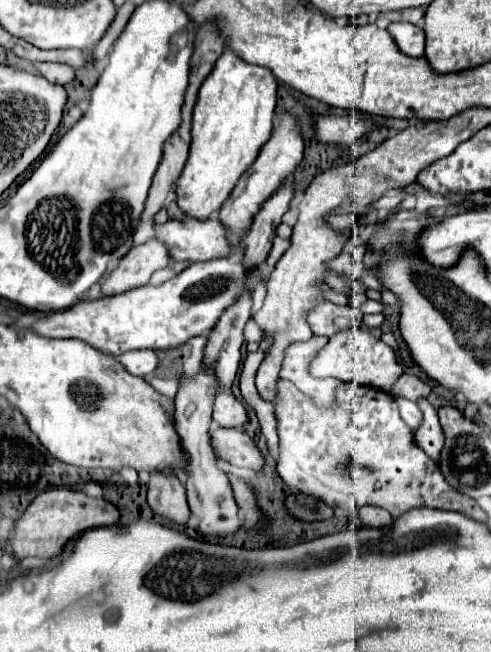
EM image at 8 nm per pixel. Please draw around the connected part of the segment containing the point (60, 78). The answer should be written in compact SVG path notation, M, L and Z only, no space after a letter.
M36 63L36 69L50 83L66 85L66 83L70 83L74 79L74 69L70 65L62 65L62 63Z

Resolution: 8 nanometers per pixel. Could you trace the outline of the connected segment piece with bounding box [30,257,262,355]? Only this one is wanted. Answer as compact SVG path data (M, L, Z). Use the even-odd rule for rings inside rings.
M222 257L216 261L200 261L200 263L192 263L180 275L172 277L170 281L166 281L158 287L144 285L144 287L130 289L120 295L102 297L102 299L94 299L94 301L82 301L66 311L36 319L30 325L30 329L34 329L36 335L48 337L48 339L80 339L80 341L96 347L98 351L110 353L110 355L122 355L126 351L144 349L144 347L154 347L154 349L180 347L186 339L200 335L200 333L208 333L214 327L214 323L218 321L218 317L222 315L222 311L228 305L232 305L244 289L252 291L260 281L262 281L260 269L248 271L248 277L246 277L246 269L244 269L240 257Z

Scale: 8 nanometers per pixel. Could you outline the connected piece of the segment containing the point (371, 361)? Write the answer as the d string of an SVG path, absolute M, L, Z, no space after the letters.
M360 327L346 329L332 335L330 341L318 351L316 359L310 363L312 377L318 377L318 379L334 377L334 379L352 381L366 387L376 387L382 391L388 391L394 385L394 381L400 377L400 373L404 373L404 369L400 363L396 363L394 351L386 343L382 343L380 339L376 339L366 329L360 329Z

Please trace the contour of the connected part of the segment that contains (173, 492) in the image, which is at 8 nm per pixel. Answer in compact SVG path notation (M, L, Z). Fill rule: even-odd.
M152 473L148 485L148 505L156 515L170 519L176 525L186 525L190 519L186 489L182 481L170 473Z

